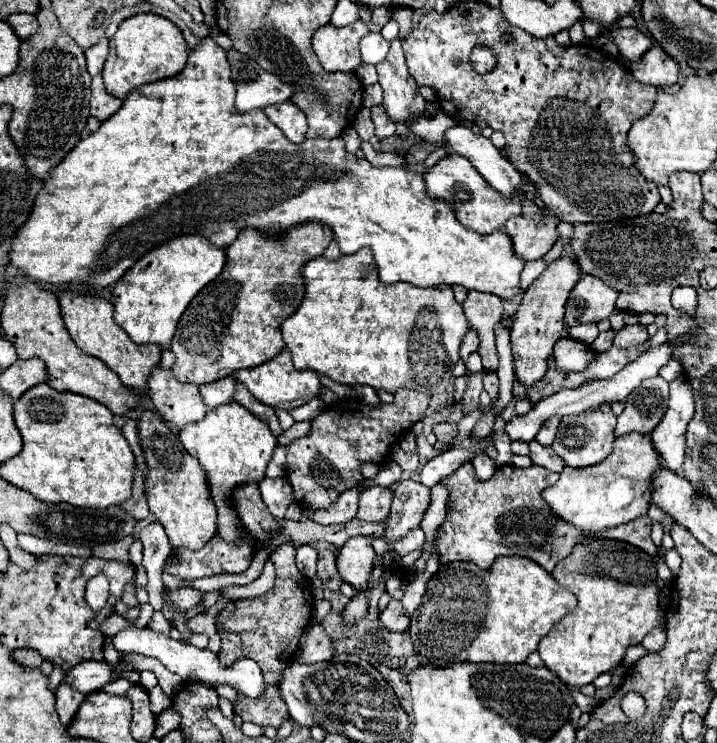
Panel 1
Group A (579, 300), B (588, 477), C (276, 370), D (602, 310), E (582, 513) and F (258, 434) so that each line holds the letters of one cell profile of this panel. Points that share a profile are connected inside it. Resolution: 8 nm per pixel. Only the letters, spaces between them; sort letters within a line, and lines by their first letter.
A D
B E
C
F

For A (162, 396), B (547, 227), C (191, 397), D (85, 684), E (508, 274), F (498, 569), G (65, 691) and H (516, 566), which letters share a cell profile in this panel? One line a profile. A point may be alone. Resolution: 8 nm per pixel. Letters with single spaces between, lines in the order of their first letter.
A C
B
D
E
F H
G

